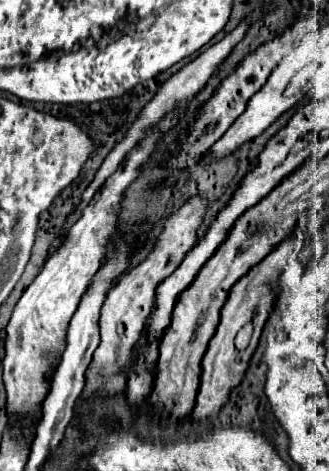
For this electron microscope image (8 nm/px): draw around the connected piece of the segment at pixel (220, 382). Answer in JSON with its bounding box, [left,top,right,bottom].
[193,240,295,420]

